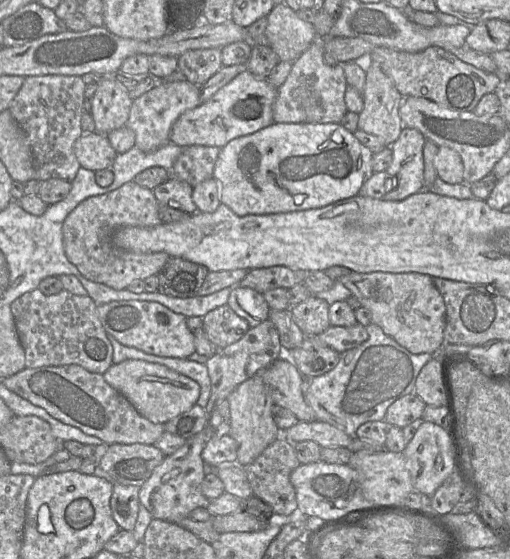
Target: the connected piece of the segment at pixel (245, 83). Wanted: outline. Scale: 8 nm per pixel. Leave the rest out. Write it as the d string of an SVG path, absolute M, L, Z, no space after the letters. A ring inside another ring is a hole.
M248 70L238 74L219 89L210 99L185 111L173 124L169 141L181 147L192 145L222 148L234 138L254 133L271 125L277 88L266 79L254 76Z

